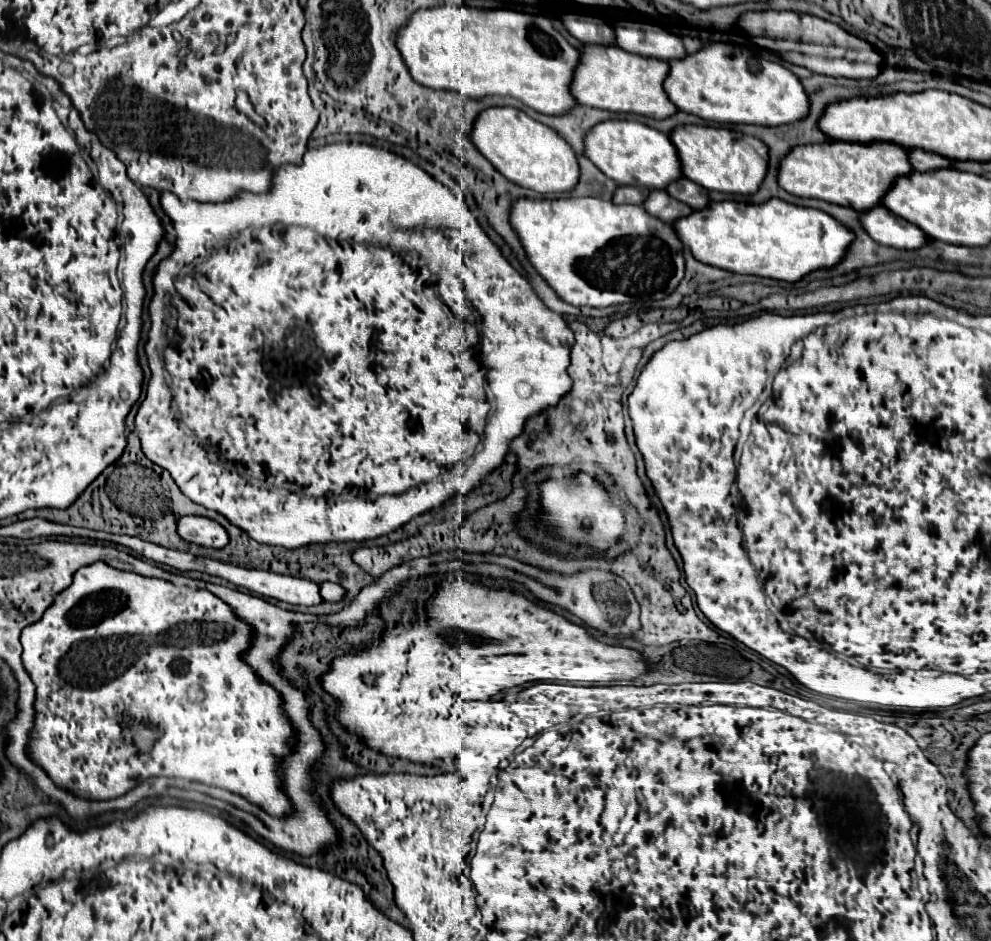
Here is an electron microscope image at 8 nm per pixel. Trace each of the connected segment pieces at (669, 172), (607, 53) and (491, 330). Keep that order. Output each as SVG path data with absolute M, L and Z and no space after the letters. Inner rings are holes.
M604 121L598 123L590 133L586 143L586 157L618 185L666 189L670 183L682 177L682 165L678 151L670 135L646 127L638 121Z
M584 45L582 61L576 67L572 81L572 95L582 105L600 107L618 113L640 113L654 119L666 119L678 113L664 91L664 79L668 77L668 61L642 57L628 53L616 45Z
M332 143L308 149L302 157L302 165L284 163L276 167L266 193L254 195L250 191L240 191L226 203L200 203L180 201L170 191L164 191L160 193L160 205L176 229L176 247L170 257L156 267L152 277L154 297L148 309L152 329L146 341L150 381L134 425L144 455L166 469L188 499L224 515L258 543L298 549L312 543L360 543L388 535L406 525L412 517L438 509L448 499L468 495L474 487L482 485L484 479L504 463L510 441L524 431L526 421L556 407L572 389L568 365L574 333L562 315L550 311L528 279L506 261L464 199L456 199L448 187L400 155L366 143ZM358 223L368 225L364 237L358 235ZM423 233L426 243L409 241L410 237L421 240ZM476 255L482 257L478 273L472 277L472 283L464 283L464 279L470 277L468 271L474 267ZM208 451L216 451L218 461L210 461Z

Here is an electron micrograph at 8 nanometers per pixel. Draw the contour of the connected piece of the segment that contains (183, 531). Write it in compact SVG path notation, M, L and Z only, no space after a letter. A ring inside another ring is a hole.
M186 515L178 519L178 535L188 543L214 549L220 549L228 543L228 535L222 525L218 525L208 517L196 517L196 515Z

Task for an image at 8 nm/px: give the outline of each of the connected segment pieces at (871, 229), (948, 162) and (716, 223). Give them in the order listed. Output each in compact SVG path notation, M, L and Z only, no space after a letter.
M884 205L864 211L862 225L876 243L886 247L914 251L930 243L930 237L924 231L920 231L920 227L908 223L906 219L900 219Z
M912 149L910 151L910 163L916 171L938 171L938 169L948 169L952 167L952 159L942 157L938 153L930 153L930 151L920 151L920 149Z
M780 199L762 205L748 203L712 203L704 211L694 211L674 223L680 241L690 247L692 255L714 267L770 277L776 281L800 281L818 269L836 267L848 253L856 235L840 221L818 209L804 209Z

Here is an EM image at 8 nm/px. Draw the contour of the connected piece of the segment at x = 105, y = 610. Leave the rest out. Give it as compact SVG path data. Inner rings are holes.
M92 563L88 567L82 567L80 571L76 571L72 587L56 595L54 605L48 607L48 611L42 615L38 623L26 627L22 635L22 647L24 647L22 661L26 671L32 675L32 681L36 683L36 703L34 703L38 711L36 729L32 733L30 747L28 747L28 751L32 751L32 759L36 759L40 767L44 767L44 771L50 775L50 779L54 779L54 783L60 783L60 787L68 787L68 791L72 791L74 795L84 795L84 799L114 799L116 795L124 795L126 791L136 787L140 779L148 779L148 777L180 777L180 779L216 785L232 793L238 793L250 803L256 803L258 807L268 811L270 815L276 817L288 815L292 807L288 797L284 797L280 791L278 771L280 771L280 759L290 753L290 743L294 741L294 727L284 715L280 695L272 687L262 683L254 675L254 671L242 661L242 651L248 649L248 645L250 645L250 627L240 623L236 615L232 615L230 607L224 605L224 601L214 597L210 591L204 589L190 591L186 587L176 587L164 579L142 577L128 571L124 573L120 569L108 567L106 563ZM122 717L126 717L128 721L146 721L158 725L160 737L152 741L150 753L138 753L130 731L120 727Z

